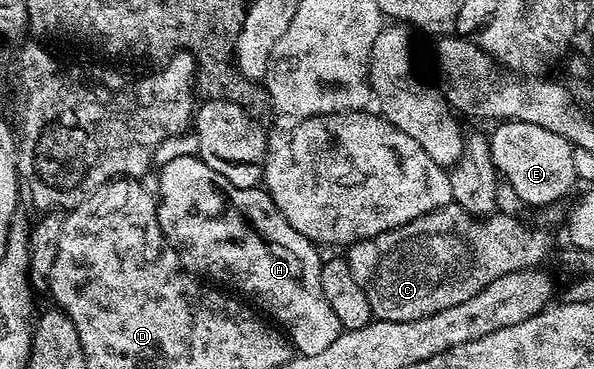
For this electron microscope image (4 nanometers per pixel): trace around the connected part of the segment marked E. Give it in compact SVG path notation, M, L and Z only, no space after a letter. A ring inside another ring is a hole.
M506 120L494 128L497 129L489 136L493 165L504 183L509 184L511 190L518 194L522 205L553 204L563 199L572 190L573 184L578 183L574 147L559 138L559 134L551 134L551 130L543 130L543 126L522 120Z

